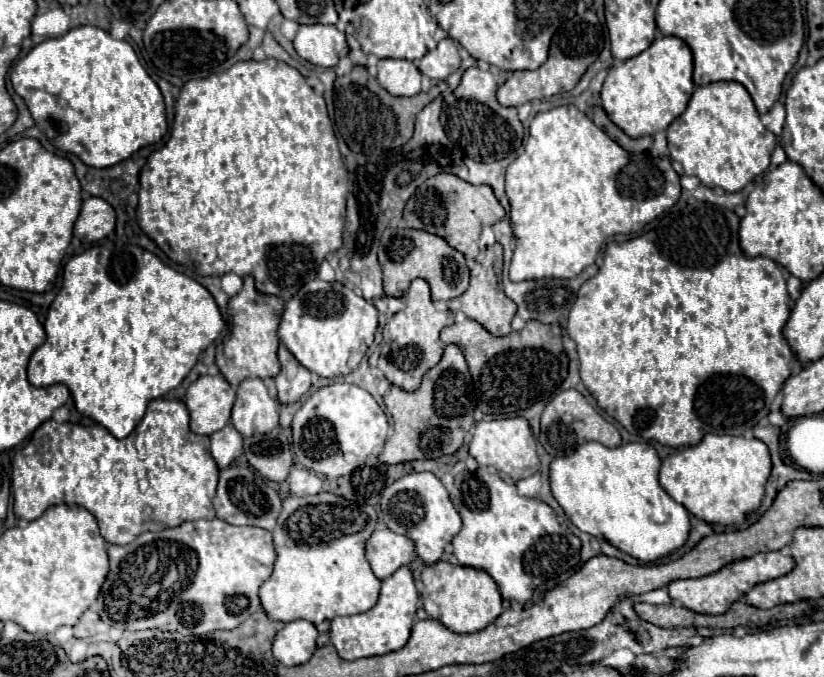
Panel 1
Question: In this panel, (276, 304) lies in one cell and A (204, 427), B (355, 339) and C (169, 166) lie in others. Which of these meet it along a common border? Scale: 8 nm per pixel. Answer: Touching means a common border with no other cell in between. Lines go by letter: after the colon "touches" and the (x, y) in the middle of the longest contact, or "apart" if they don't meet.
A: touches (227, 380)
B: touches (280, 322)
C: touches (261, 291)

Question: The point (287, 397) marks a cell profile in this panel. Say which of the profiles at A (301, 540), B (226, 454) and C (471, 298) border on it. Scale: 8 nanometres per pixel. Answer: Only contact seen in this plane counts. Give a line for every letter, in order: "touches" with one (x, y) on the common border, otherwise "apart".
A: apart
B: apart
C: apart

